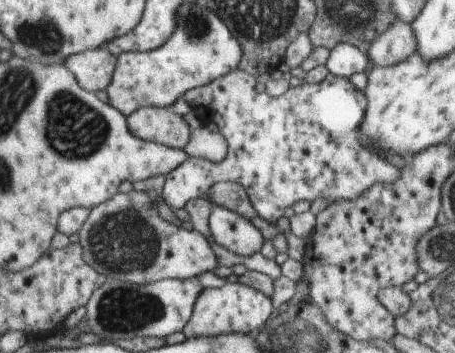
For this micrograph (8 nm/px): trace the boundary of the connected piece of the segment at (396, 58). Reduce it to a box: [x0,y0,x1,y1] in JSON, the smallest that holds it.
[367,21,418,67]

